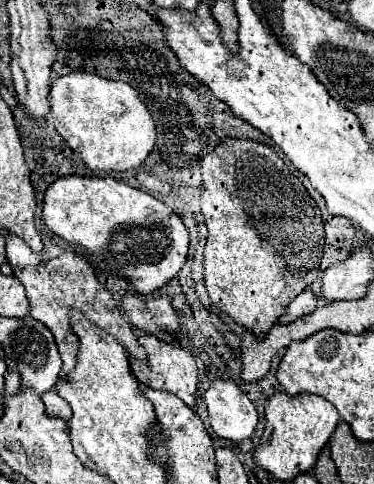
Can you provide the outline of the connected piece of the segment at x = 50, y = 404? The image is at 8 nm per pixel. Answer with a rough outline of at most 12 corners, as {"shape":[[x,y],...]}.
{"shape":[[55,389],[43,393],[45,411],[49,417],[71,419],[71,407]]}

